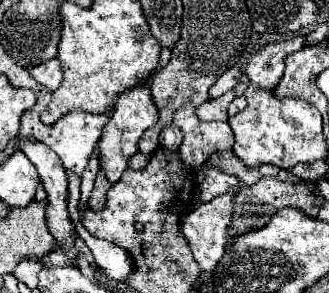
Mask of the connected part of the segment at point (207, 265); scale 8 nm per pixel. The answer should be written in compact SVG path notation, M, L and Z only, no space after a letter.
M222 194L216 196L214 200L200 204L188 212L184 212L180 216L180 232L184 234L194 260L198 262L200 270L204 272L212 272L214 266L220 262L220 258L224 256L224 248L226 248L226 230L232 224L230 222L232 216L232 196L230 194Z

